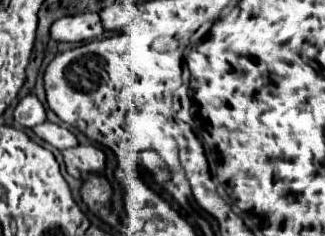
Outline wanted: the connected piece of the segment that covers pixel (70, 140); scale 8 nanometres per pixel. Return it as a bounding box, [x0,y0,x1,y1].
[34,121,78,151]

